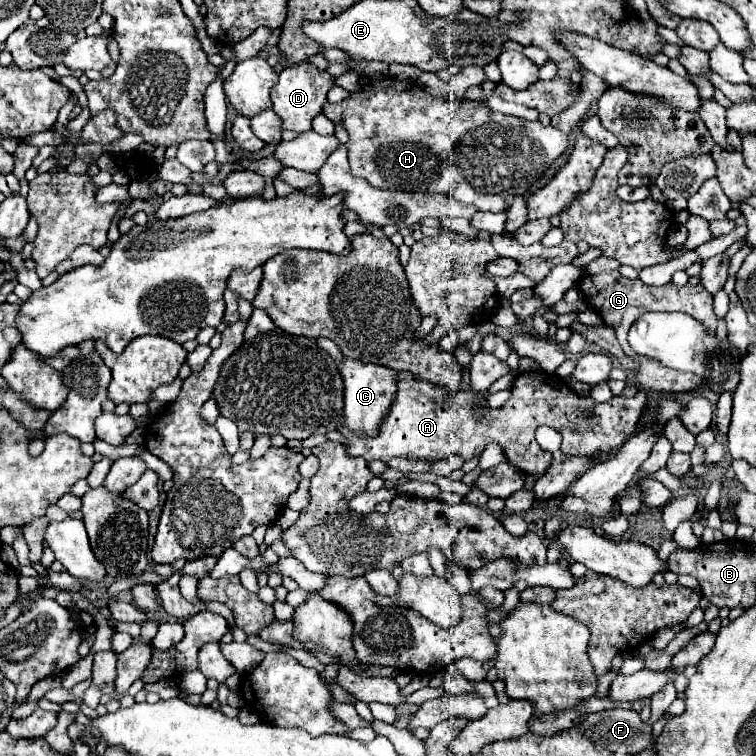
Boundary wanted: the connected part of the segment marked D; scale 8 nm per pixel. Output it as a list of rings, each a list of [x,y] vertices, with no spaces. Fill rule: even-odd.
[[[303,62],[295,66],[287,66],[279,74],[279,82],[271,88],[271,102],[275,114],[283,120],[283,130],[293,130],[293,132],[307,132],[311,130],[311,120],[321,112],[327,92],[335,86],[333,76],[327,72],[317,70],[313,64]]]

